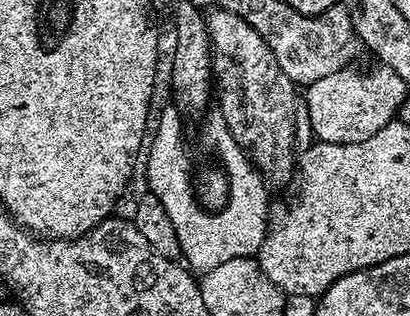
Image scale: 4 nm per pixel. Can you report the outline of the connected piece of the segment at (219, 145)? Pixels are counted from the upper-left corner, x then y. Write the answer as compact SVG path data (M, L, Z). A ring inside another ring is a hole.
M170 106L158 120L156 117L143 168L145 164L148 191L159 198L175 228L184 263L194 273L204 274L215 270L215 266L223 266L223 262L231 262L231 258L256 257L269 230L270 209L267 205L270 203L270 185L235 142L220 111L210 111L204 117L205 136L209 139L210 146L217 151L217 156L221 159L220 167L229 177L229 201L220 210L203 210L197 202L195 167L193 168L192 162L189 161L189 152L185 149L185 132L181 129L180 115L182 116L182 113L176 107Z

